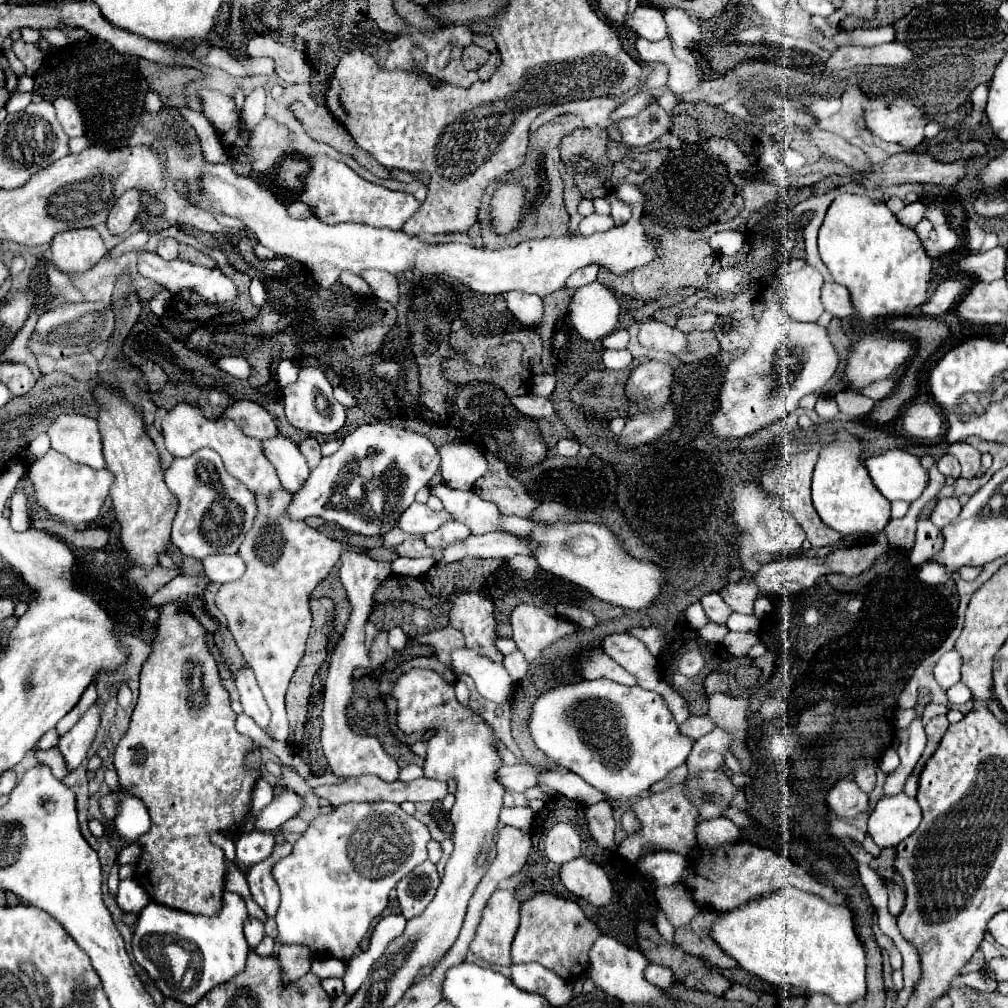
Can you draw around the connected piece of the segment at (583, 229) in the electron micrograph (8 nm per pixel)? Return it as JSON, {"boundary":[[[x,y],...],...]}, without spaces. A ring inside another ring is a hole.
{"boundary":[[[590,214],[580,222],[580,234],[594,234],[600,230],[608,230],[610,226],[614,226],[610,214]]]}

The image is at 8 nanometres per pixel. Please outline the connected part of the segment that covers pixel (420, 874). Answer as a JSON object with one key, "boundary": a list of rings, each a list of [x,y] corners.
{"boundary":[[[430,860],[416,866],[408,876],[404,876],[396,886],[398,902],[404,918],[410,920],[422,914],[424,908],[432,902],[438,884],[440,884],[440,876]]]}

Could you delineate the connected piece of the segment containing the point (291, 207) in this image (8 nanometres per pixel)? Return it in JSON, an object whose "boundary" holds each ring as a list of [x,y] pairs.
{"boundary":[[[290,202],[288,206],[288,214],[292,216],[292,218],[310,218],[310,208],[306,206],[306,204],[302,204],[302,202]]]}

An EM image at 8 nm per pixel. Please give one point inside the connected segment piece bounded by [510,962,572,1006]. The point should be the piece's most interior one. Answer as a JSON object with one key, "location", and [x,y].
{"location":[532,977]}

